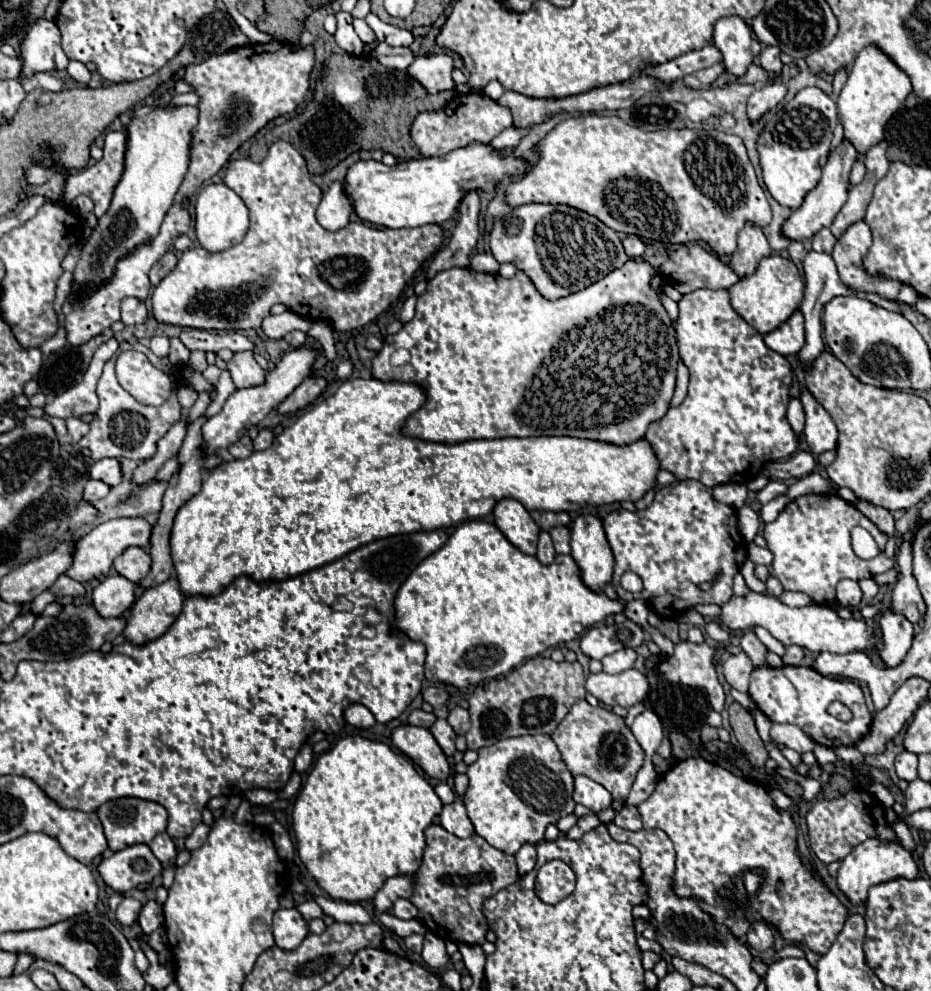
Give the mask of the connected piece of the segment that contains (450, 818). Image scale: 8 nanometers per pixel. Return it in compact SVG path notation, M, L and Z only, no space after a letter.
M456 799L450 805L444 805L442 813L440 813L440 821L442 827L448 833L454 833L456 837L472 837L474 835L474 825L466 813L466 807L462 803L462 799Z

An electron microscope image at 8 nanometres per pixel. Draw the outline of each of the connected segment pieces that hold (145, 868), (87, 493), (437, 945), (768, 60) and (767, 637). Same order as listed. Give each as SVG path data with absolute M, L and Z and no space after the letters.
M136 843L102 859L98 873L108 887L126 893L138 883L150 883L162 873L162 863L154 857L148 845Z
M90 479L90 481L86 483L86 487L84 487L84 499L90 501L90 503L94 503L94 501L106 497L108 491L110 491L108 485L104 485L102 481L92 481L92 479Z
M426 933L424 935L424 949L422 949L422 959L434 967L434 969L440 969L448 963L448 955L446 955L446 947L444 947L444 941L434 935L434 933Z
M766 45L764 49L762 49L762 53L760 53L760 65L764 67L764 69L768 69L768 71L780 71L782 69L782 61L780 61L780 47L772 47L772 45Z
M756 627L756 635L758 635L758 639L760 639L760 641L770 649L770 651L774 651L774 653L776 653L776 655L780 655L780 657L784 655L784 651L786 651L786 649L784 649L784 645L782 645L778 639L774 639L766 629Z

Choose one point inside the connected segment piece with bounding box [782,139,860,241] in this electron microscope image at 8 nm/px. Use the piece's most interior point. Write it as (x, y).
(820, 207)

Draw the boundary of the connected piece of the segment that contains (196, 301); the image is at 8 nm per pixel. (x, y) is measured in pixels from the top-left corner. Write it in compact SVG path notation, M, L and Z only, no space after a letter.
M286 141L272 143L266 159L260 163L248 157L230 161L224 183L240 195L250 209L250 229L244 241L222 253L208 253L202 247L184 251L176 269L166 275L152 293L154 317L162 323L194 329L258 329L264 317L270 315L270 307L274 303L284 303L302 317L326 321L338 331L350 331L366 325L396 301L420 265L440 249L442 229L438 225L386 229L350 223L336 233L320 227L316 221L316 207L322 199L322 191L312 183L304 157Z

